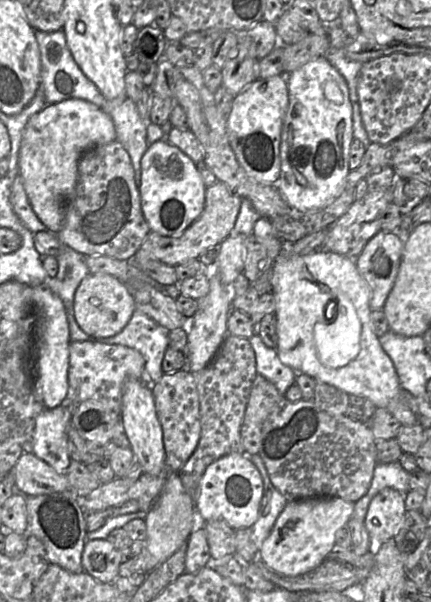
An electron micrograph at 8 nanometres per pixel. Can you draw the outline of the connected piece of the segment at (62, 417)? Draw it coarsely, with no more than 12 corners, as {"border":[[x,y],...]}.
{"border":[[66,398],[40,413],[33,453],[59,473],[71,461]]}

